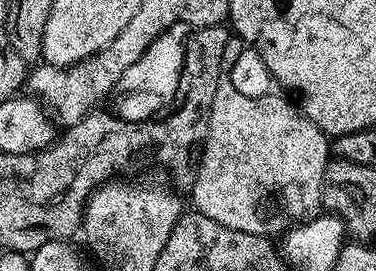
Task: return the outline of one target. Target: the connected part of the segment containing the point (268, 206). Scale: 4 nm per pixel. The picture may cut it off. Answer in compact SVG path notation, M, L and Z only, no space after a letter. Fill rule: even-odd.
M216 94L215 99L211 103L209 128L201 150L201 159L197 166L197 176L193 178L193 188L191 190L191 196L193 196L192 208L198 213L207 215L207 219L215 219L215 223L223 223L223 227L227 227L228 229L243 231L251 235L259 235L260 237L269 237L277 232L280 234L282 232L281 224L284 221L293 221L289 223L304 223L306 221L314 221L316 217L322 216L321 188L323 187L323 179L325 178L325 168L329 166L330 160L330 138L319 127L315 127L315 123L311 123L311 119L307 119L307 115L301 112L300 108L288 96L271 95L271 103L251 103L251 95L247 99L233 101L233 97L229 99L229 97L221 97Z

